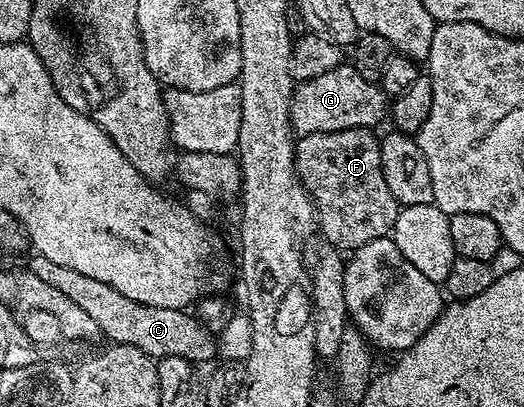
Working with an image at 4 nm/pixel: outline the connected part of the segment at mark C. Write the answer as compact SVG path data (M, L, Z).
M37 254L31 256L29 272L36 274L36 278L43 282L48 282L48 286L56 286L60 294L76 302L76 306L80 306L80 310L87 312L92 322L96 322L99 333L103 337L106 335L110 344L136 346L155 360L182 357L191 364L197 364L217 357L217 341L197 315L181 308L145 306L132 298L124 298L120 290L104 282L96 282L96 278L88 278L88 274L80 274L80 270L72 270L60 262L51 262Z

